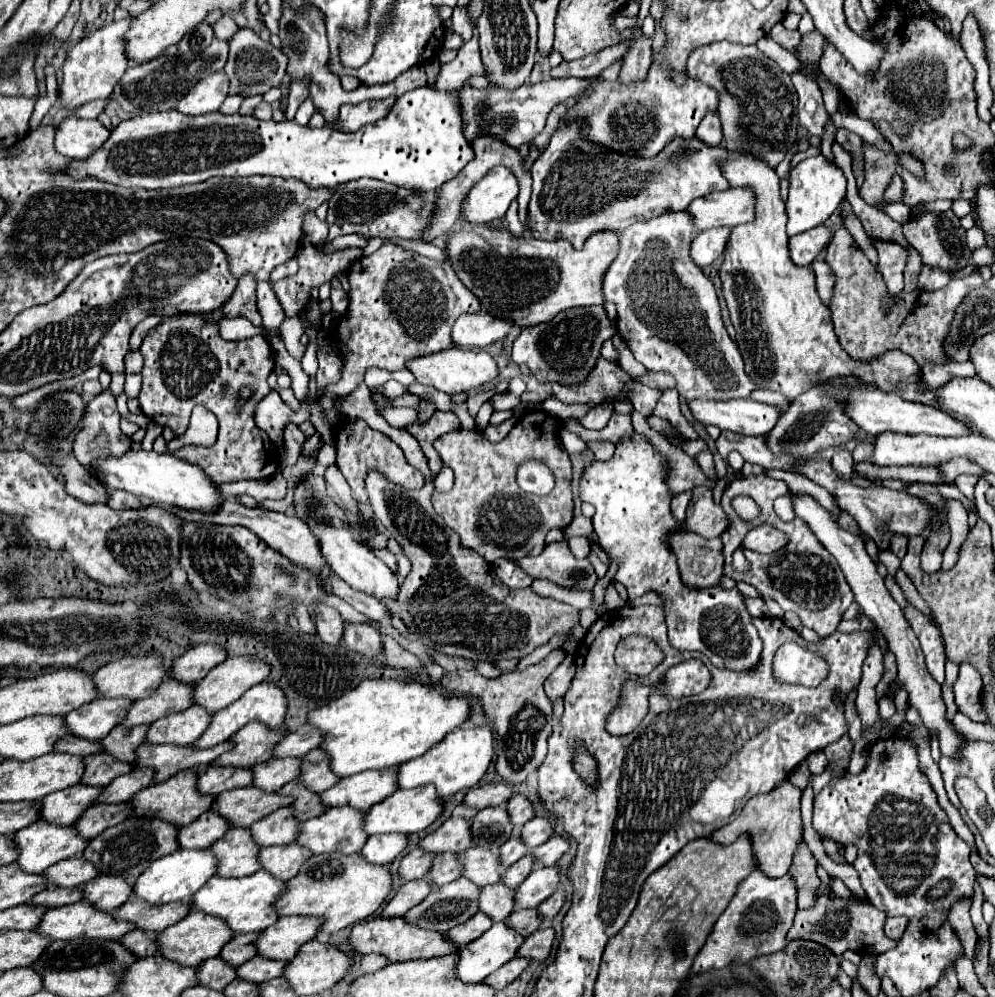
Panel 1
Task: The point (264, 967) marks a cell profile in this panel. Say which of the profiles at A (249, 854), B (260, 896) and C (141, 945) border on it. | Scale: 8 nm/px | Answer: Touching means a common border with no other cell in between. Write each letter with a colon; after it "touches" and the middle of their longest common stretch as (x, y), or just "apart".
A: apart
B: apart
C: apart

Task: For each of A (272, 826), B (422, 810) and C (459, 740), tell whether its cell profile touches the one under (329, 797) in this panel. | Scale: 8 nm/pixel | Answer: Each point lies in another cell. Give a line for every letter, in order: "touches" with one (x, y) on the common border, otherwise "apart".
A: apart
B: touches (380, 801)
C: touches (395, 778)

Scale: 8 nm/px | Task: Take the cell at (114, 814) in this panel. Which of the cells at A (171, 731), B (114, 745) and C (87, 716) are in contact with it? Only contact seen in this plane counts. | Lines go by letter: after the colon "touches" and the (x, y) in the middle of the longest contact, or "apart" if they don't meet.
A: apart
B: apart
C: apart

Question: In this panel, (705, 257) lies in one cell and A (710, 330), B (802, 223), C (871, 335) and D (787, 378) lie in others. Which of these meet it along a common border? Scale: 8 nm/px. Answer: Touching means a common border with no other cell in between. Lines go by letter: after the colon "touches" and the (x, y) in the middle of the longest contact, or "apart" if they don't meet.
A: touches (691, 256)
B: apart
C: apart
D: touches (728, 241)

